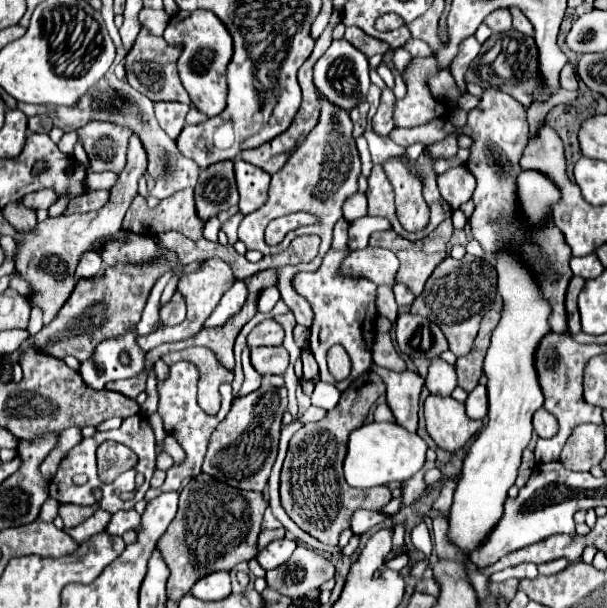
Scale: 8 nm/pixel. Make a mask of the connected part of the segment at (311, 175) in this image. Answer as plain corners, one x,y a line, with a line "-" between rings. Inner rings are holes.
319,95
321,101
321,117
319,123
311,129
311,133
297,145
297,149
293,151
293,155
289,157
289,161
283,165
281,171
277,171
275,175
271,175
271,187
269,187
269,201
257,209
255,213
249,213
243,217
241,225
239,225
239,239
245,243
247,249
257,249
263,255
271,255
271,253
281,253
283,245
288,247
290,241
295,237
317,233
321,237
321,249
319,255
311,261
311,263
299,263
299,265
291,265
291,267
279,267
277,269
277,289
281,293
281,299
285,305
293,311
295,319
299,325
309,327
313,313
311,313
311,305
300,296
290,284
293,279
293,273
299,271
317,271
329,245
331,245
331,231
333,231
333,223
343,215
341,207
345,203
347,197
357,193
357,181
361,175
361,159
359,159
359,151
355,147
355,137
353,137
353,121
349,117
349,113
345,113
345,109
333,105
331,101
327,101
323,95
-
297,211
309,211
313,215
319,215
321,225
302,226
287,233
283,241
277,247
269,247
263,241
263,231
267,227
269,221
289,215
289,213
297,213

